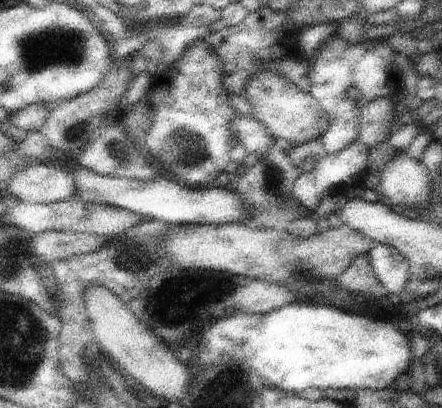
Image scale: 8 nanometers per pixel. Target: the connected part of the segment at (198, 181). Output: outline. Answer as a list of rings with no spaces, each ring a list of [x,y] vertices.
[[[203,39],[195,40],[183,52],[182,56],[166,68],[160,76],[152,77],[154,86],[150,86],[146,101],[154,109],[154,118],[150,132],[146,136],[146,149],[150,159],[160,171],[192,187],[213,186],[214,180],[225,171],[230,162],[230,151],[238,142],[236,128],[232,120],[240,118],[238,110],[229,104],[230,92],[224,88],[224,62],[218,60],[218,54]]]

